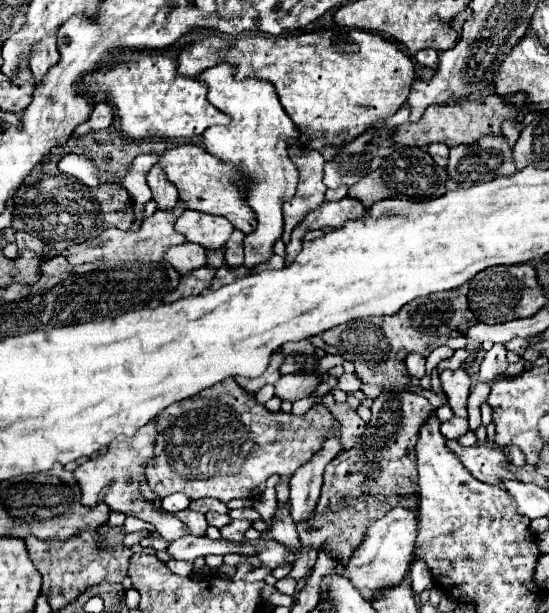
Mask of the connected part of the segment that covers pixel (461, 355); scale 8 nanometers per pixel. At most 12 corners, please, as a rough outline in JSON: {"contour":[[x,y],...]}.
{"contour":[[466,349],[454,351],[450,359],[438,363],[438,373],[458,369],[466,359]]}

